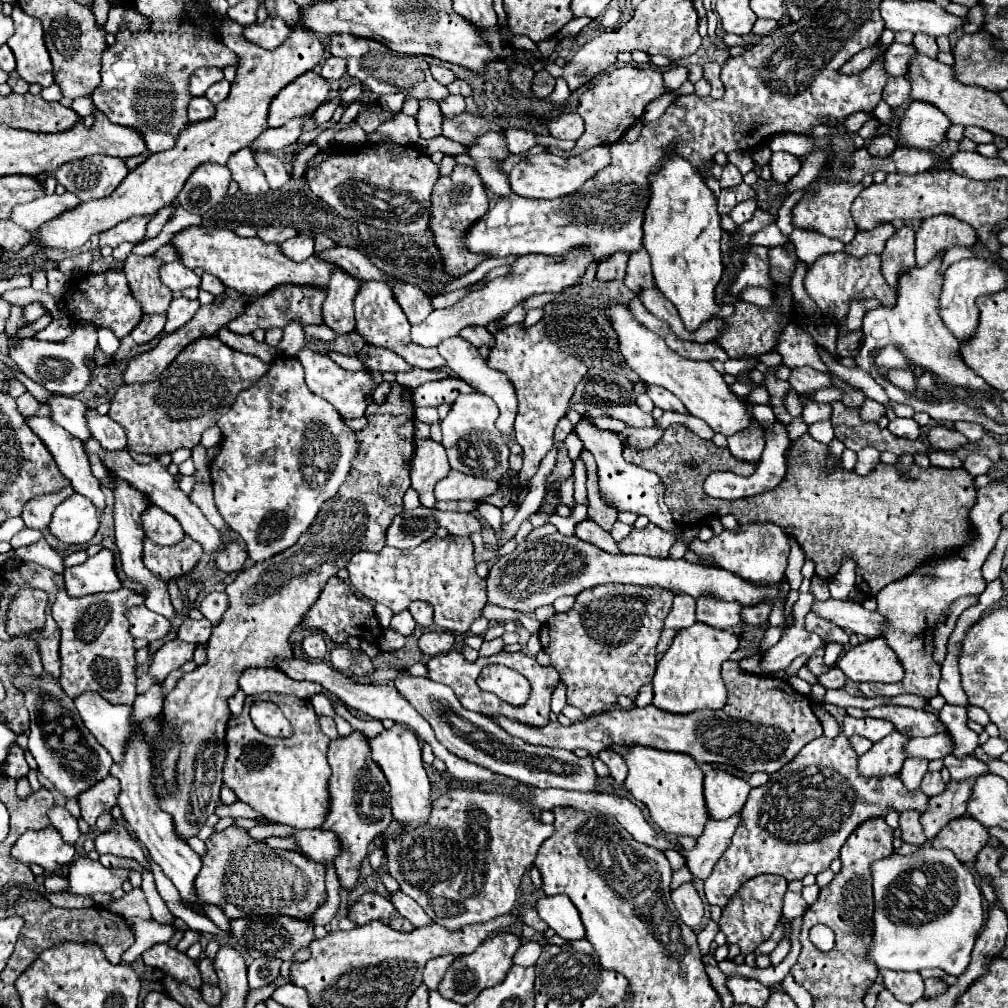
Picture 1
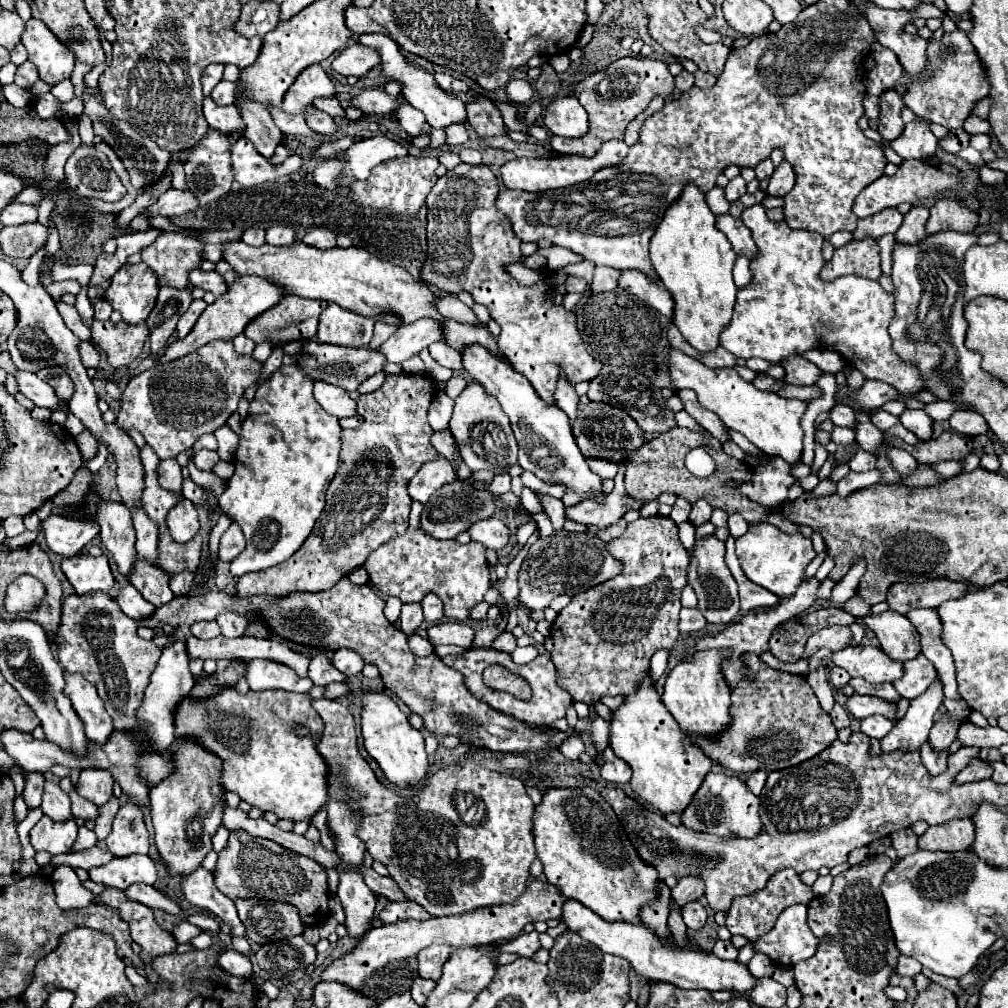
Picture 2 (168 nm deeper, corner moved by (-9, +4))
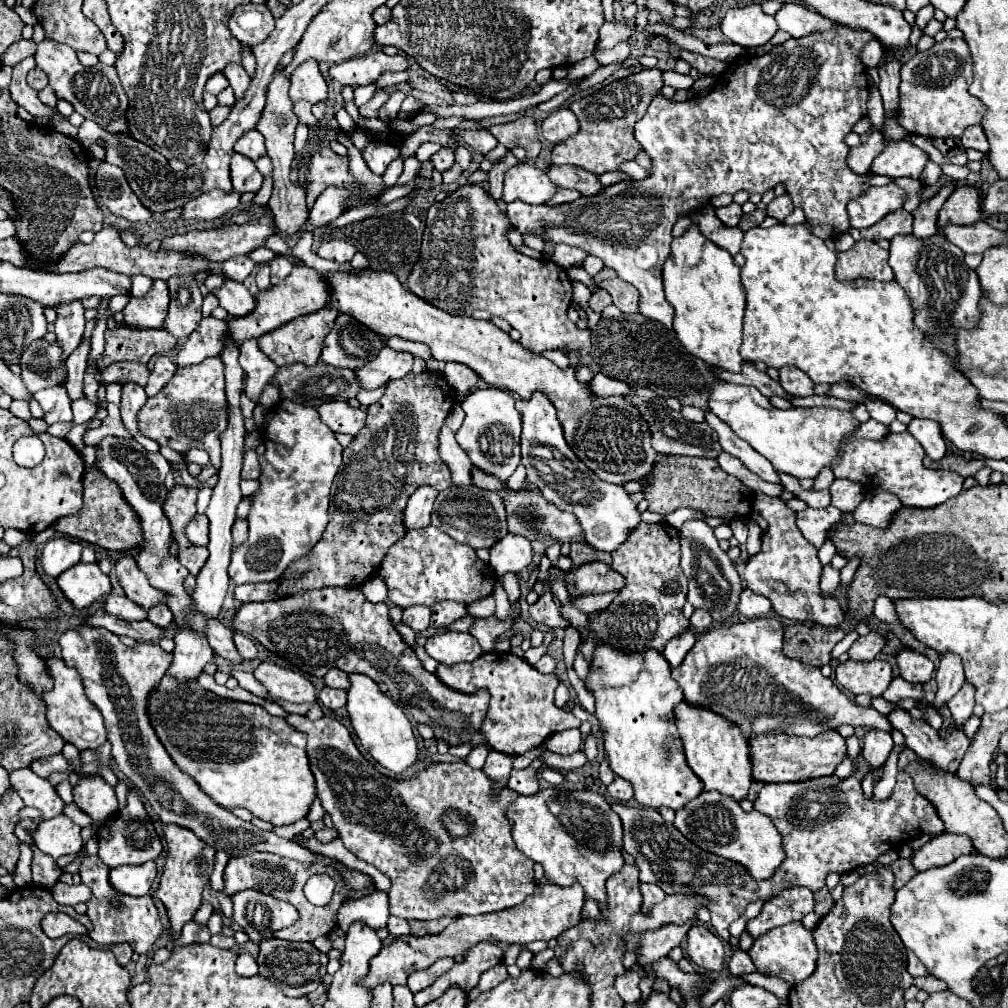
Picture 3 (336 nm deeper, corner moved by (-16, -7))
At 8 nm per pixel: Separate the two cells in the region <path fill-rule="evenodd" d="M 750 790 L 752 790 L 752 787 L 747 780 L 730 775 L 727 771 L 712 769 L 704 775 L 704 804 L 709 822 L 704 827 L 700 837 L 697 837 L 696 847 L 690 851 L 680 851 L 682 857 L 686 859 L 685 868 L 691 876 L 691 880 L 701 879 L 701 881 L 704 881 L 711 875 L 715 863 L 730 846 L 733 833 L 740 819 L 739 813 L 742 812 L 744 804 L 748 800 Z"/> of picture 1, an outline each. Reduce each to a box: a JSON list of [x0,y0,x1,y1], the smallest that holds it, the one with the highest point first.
[[703,769,750,820],[680,814,740,881]]

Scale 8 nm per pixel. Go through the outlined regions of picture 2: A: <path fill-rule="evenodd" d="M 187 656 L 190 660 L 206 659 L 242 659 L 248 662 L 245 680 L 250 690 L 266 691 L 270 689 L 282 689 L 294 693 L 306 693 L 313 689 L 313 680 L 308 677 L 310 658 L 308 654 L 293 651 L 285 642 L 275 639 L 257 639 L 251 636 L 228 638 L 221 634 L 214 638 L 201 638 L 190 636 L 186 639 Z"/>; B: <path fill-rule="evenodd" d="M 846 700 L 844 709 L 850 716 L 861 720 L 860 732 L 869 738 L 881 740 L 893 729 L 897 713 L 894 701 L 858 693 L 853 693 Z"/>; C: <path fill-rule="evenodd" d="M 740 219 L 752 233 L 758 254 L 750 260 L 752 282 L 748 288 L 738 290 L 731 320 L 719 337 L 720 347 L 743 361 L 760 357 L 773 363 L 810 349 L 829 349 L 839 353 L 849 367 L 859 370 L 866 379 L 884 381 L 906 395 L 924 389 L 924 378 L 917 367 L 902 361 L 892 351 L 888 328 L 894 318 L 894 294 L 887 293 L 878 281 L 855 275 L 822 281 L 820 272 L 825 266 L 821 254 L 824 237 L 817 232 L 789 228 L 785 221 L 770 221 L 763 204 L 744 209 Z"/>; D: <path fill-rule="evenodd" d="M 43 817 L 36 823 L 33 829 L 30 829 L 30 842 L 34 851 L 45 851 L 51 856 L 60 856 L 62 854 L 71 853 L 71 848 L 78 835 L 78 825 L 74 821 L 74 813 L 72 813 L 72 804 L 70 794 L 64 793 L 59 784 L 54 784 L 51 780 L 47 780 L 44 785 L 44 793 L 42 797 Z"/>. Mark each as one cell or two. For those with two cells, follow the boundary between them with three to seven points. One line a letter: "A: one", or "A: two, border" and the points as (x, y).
A: two, border (247, 661), (255, 657), (274, 660), (286, 664), (300, 676), (307, 677)
B: two, border (861, 720), (870, 714), (880, 714), (893, 722)
C: one
D: two, border (43, 814), (58, 821), (73, 819)

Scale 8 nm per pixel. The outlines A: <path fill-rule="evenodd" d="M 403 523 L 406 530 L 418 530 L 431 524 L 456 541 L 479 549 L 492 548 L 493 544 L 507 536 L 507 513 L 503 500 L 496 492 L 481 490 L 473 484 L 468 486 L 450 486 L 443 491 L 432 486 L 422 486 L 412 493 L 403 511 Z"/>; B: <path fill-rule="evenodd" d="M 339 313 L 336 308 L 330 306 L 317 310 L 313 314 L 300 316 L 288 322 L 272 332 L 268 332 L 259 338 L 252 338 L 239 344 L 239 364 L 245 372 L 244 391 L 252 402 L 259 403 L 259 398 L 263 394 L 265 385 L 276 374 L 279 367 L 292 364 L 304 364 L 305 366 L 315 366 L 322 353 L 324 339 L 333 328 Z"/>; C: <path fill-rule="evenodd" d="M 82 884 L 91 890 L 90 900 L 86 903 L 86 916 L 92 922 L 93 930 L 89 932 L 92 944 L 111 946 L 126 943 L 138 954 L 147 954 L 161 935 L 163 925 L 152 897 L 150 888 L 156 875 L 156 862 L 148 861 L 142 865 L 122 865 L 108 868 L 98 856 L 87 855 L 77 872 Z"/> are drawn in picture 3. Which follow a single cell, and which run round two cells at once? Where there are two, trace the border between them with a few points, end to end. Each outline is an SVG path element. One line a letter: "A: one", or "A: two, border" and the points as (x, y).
A: two, border (439, 491), (433, 500), (430, 514), (431, 523)
B: two, border (258, 338), (258, 347), (278, 367)
C: two, border (111, 869), (108, 874), (108, 882), (117, 891), (135, 896), (148, 895)

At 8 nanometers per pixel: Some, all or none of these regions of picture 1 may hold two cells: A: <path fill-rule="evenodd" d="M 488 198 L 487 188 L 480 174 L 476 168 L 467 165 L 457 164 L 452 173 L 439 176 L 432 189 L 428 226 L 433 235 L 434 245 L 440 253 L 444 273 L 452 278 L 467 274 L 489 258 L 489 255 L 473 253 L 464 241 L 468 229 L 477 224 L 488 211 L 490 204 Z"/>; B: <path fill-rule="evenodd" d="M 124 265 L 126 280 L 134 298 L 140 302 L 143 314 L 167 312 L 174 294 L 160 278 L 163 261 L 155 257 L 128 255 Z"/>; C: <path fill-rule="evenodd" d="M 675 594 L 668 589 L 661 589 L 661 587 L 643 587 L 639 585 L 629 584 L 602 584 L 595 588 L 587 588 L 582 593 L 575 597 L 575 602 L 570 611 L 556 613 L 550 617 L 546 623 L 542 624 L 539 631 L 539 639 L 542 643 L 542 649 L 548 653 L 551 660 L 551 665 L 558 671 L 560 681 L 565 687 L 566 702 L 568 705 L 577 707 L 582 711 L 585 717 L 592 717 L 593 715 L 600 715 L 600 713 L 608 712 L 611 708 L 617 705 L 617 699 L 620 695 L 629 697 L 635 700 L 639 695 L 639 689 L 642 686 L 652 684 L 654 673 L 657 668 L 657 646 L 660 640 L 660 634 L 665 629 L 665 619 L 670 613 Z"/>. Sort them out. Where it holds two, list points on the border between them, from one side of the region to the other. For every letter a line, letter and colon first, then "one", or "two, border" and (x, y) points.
A: one
B: one
C: one

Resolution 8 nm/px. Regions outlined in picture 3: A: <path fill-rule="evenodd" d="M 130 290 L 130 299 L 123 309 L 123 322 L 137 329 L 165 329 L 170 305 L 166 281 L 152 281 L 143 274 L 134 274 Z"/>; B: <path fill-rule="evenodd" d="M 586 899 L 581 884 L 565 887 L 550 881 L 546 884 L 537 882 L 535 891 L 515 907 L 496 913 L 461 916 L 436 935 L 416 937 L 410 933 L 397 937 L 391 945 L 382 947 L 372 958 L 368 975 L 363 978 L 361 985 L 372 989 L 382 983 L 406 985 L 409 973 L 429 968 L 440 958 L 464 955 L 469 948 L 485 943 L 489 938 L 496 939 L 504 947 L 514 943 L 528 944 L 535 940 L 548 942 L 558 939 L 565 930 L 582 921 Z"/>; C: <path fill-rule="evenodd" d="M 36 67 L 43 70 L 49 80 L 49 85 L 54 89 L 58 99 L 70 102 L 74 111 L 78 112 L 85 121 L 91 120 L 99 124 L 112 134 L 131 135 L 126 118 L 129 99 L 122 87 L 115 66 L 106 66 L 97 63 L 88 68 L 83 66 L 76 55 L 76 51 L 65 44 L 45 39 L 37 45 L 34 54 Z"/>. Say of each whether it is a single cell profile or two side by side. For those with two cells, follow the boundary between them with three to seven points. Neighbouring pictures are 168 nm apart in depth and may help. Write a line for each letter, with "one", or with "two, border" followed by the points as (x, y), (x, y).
A: two, border (154, 281), (144, 295), (140, 297), (130, 296)
B: one
C: one

